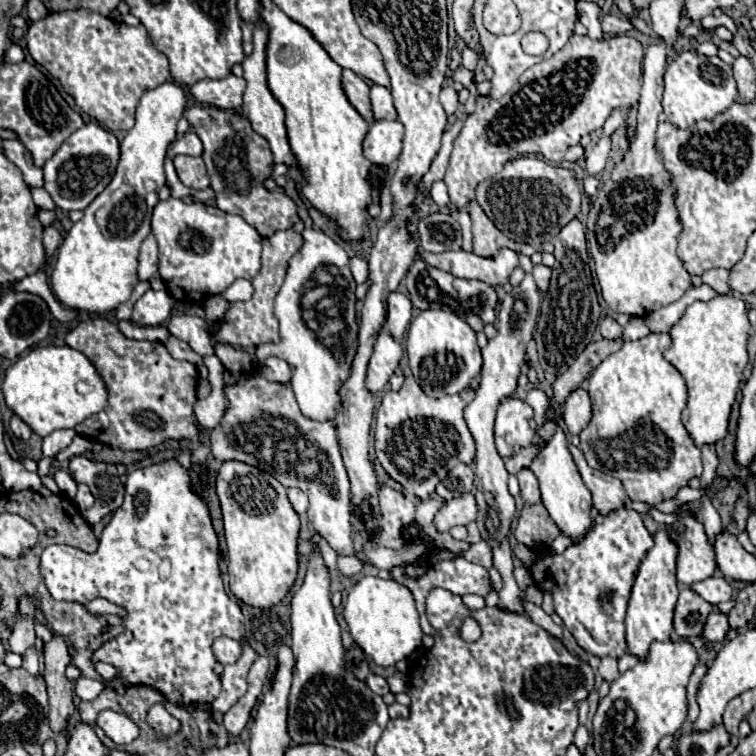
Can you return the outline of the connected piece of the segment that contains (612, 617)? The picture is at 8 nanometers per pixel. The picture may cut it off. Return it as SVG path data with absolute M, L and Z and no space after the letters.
M620 508L600 516L594 528L582 540L570 544L562 554L518 542L514 546L514 556L530 570L534 584L552 594L556 614L586 652L600 658L620 658L626 652L624 616L632 582L640 562L652 546L654 540L642 524L642 516L634 510Z

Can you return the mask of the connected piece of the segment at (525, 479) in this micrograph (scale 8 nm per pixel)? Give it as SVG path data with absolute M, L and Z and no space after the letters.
M524 468L520 472L516 472L516 478L520 482L520 492L522 492L522 498L524 498L524 504L536 504L540 502L540 490L538 490L538 480L536 476L532 474L530 468Z

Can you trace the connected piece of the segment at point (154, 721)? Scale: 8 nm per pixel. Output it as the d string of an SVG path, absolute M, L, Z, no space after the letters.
M154 704L152 710L148 712L146 722L158 734L158 738L162 738L162 740L180 732L180 728L182 728L182 724L176 718L172 718L172 714L166 712L164 704Z

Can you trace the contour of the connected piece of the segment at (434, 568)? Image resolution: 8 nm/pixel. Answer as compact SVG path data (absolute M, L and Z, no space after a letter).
M464 558L448 560L448 562L440 562L440 564L432 564L432 566L426 570L426 574L424 574L422 578L416 578L416 580L414 580L414 578L404 578L404 568L402 568L402 566L400 566L400 568L394 568L392 572L394 572L394 576L396 576L398 582L402 582L404 586L408 586L408 588L412 590L414 600L416 600L416 608L420 616L420 622L422 622L422 630L424 630L424 634L428 634L428 636L434 636L434 634L436 634L434 628L430 625L429 621L426 620L426 596L428 596L430 590L434 590L434 588L446 588L446 590L450 590L452 594L460 594L460 596L464 596L464 594L480 594L480 596L486 596L486 594L492 590L490 578L488 578L488 570L486 570L484 566L480 566L480 564L466 562Z

